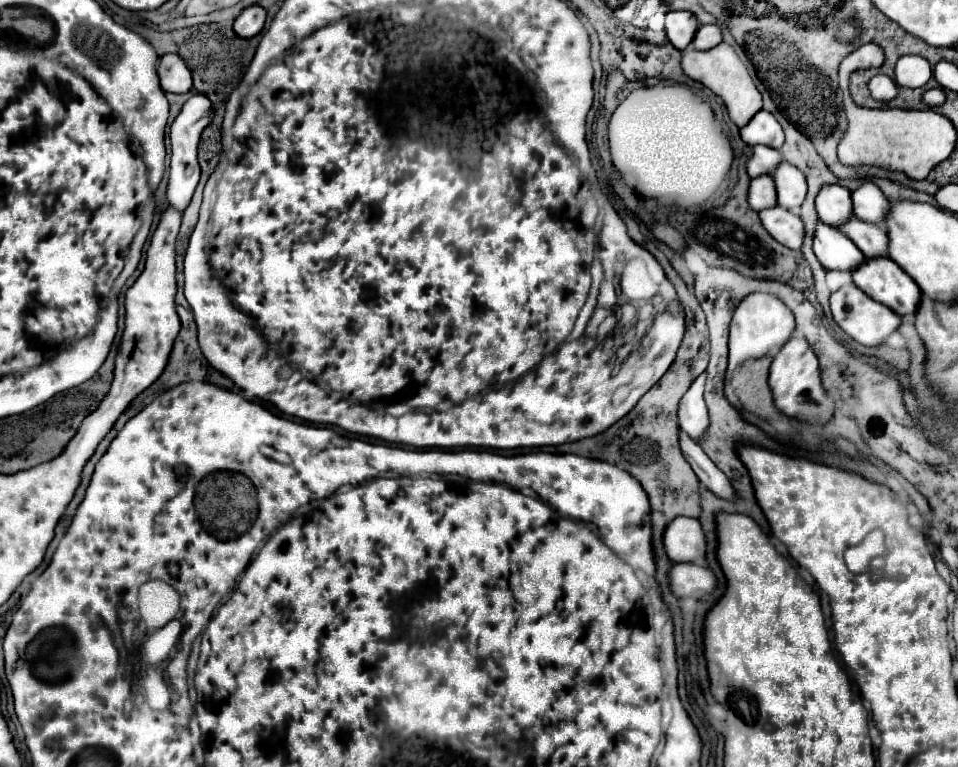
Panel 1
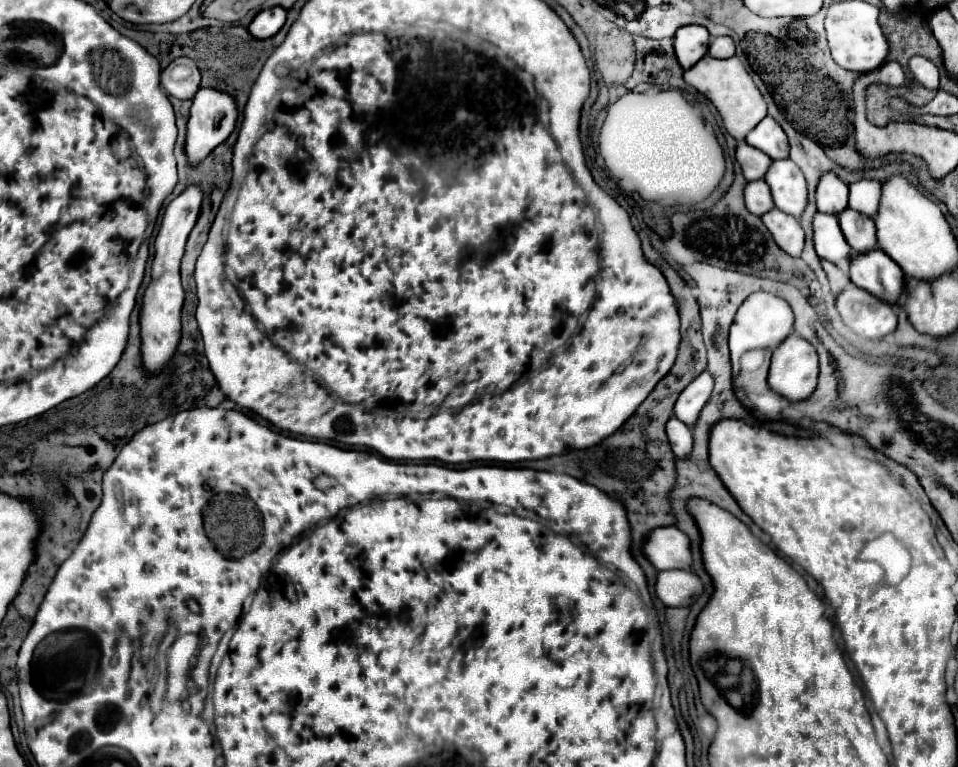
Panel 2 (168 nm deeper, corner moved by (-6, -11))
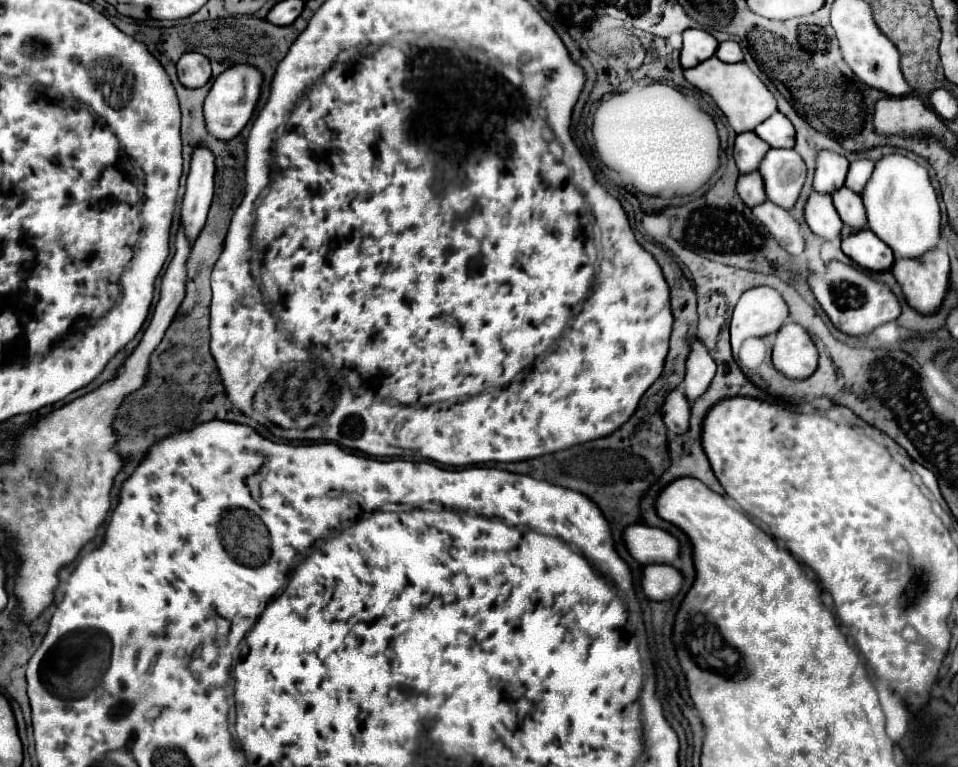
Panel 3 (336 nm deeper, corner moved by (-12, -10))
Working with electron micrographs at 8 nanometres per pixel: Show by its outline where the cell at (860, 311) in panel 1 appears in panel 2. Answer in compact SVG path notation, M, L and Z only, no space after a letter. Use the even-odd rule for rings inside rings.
M859 287L843 289L837 295L837 311L843 323L863 339L883 339L897 329L897 313L887 303Z

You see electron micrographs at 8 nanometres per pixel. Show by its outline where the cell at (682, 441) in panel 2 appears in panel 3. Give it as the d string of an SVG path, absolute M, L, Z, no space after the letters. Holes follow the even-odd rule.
M675 388L665 398L665 404L661 408L661 418L671 432L683 434L689 426L689 410L691 410L691 404L687 396L683 394L681 388Z

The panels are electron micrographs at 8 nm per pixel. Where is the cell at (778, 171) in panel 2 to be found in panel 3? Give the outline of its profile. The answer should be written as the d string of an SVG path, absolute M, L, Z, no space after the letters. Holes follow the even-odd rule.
M771 148L759 164L767 200L789 210L797 202L805 182L805 162L795 150Z

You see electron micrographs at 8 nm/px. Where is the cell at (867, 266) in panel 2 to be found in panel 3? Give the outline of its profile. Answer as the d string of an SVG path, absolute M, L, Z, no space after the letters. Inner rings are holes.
M867 228L851 230L849 234L843 232L841 248L853 262L867 270L889 270L895 260L893 250Z

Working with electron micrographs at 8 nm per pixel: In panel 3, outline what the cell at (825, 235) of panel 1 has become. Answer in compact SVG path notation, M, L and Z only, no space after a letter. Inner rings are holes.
M815 190L811 192L811 196L805 202L805 222L815 234L823 236L825 240L841 238L843 222L829 194L819 194Z

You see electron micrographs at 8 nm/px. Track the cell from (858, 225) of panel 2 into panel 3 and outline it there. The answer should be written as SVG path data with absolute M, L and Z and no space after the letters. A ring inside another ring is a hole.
M841 186L833 194L833 204L841 216L841 220L851 228L851 230L861 230L865 228L865 208L861 202L861 196L855 194L853 190L847 190L847 186Z

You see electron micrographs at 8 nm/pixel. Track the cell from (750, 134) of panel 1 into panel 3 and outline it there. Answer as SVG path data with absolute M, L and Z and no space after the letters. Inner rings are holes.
M775 112L765 122L761 122L755 128L755 134L771 148L793 148L795 144L795 128L781 112Z

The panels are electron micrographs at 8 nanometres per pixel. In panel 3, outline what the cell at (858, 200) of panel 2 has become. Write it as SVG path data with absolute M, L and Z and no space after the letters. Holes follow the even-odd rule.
M863 158L863 160L855 160L849 164L849 172L847 172L847 180L845 180L845 186L851 188L853 192L861 194L867 180L871 178L871 172L873 172L873 162Z

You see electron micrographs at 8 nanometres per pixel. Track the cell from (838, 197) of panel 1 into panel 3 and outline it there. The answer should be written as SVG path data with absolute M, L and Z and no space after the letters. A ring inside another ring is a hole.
M823 150L821 154L817 154L813 188L821 194L833 194L835 190L839 190L839 186L845 184L847 170L849 162L845 156L833 150Z

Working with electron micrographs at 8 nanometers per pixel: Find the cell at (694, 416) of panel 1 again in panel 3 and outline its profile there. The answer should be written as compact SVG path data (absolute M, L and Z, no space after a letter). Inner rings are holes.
M695 338L695 342L691 342L691 354L687 356L683 380L683 392L691 402L709 388L715 368L715 360L709 356L707 346L701 342L701 338Z

